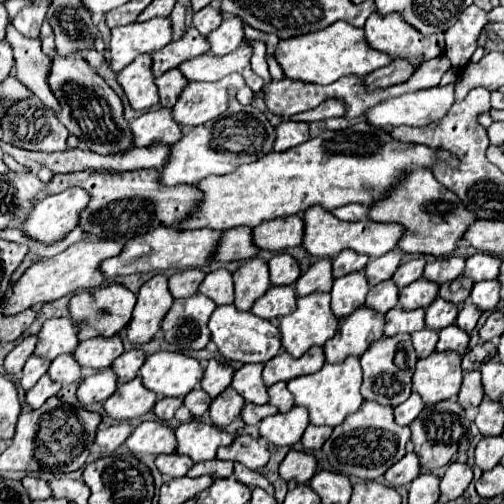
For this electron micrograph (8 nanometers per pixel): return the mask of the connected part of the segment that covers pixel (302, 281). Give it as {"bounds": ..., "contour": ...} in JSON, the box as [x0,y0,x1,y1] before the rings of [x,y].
{"bounds":[294,258,332,296],"contour":[[[322,258],[314,262],[294,284],[298,296],[308,296],[312,292],[330,292],[332,288],[332,260]]]}

